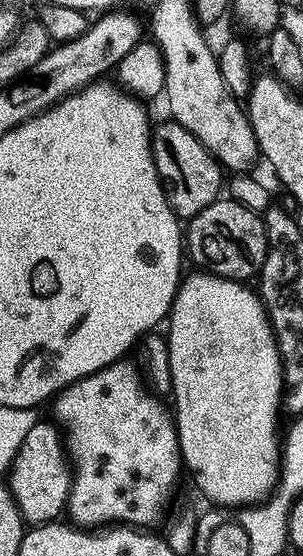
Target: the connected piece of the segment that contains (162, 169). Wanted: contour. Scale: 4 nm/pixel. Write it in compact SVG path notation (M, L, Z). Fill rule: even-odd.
M165 120L160 127L157 125L153 129L152 159L156 165L160 182L164 185L164 194L168 197L170 208L175 212L177 218L187 220L198 216L202 208L210 208L210 204L214 204L217 198L221 197L226 178L223 178L225 175L222 173L220 163L201 144L198 136L186 132L182 124Z

